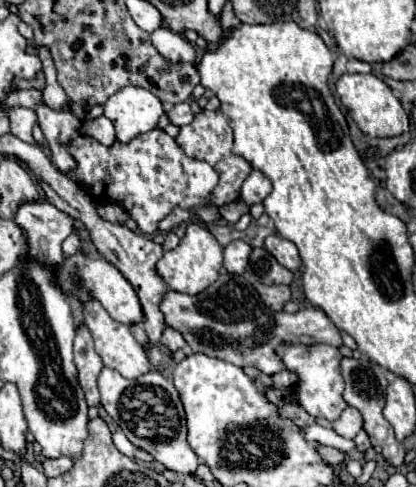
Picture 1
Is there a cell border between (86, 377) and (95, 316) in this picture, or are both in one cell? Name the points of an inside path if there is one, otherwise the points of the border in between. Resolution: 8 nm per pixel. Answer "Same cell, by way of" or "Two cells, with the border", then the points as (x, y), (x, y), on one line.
Two cells, with the border (84, 321), (94, 338), (96, 353), (100, 356), (104, 367)

